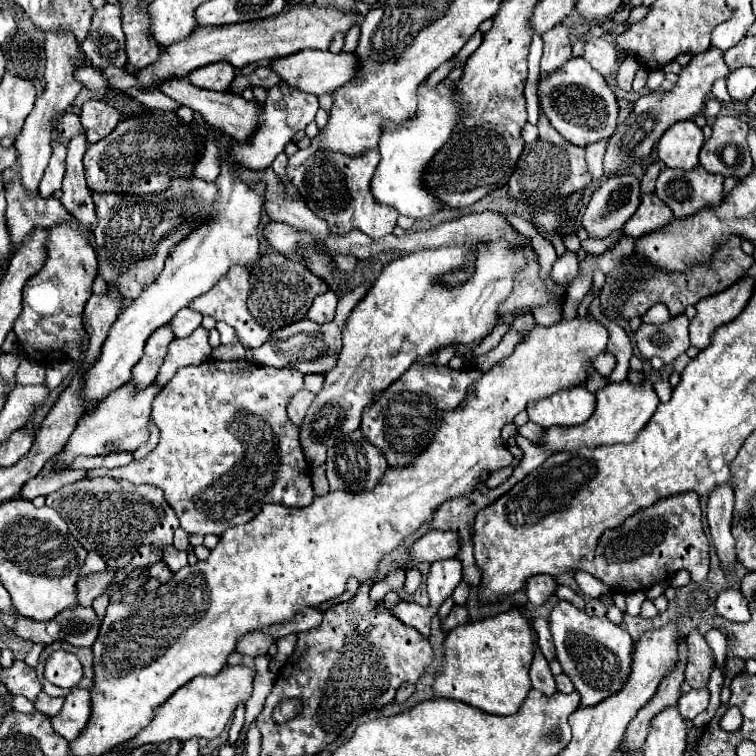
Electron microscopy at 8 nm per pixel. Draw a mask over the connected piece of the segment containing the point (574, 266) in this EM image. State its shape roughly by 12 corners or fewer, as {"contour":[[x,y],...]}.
{"contour":[[566,251],[550,271],[552,281],[568,287],[578,275],[576,253]]}

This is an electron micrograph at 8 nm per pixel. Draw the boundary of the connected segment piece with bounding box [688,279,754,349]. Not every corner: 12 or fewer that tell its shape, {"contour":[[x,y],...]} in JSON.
{"contour":[[754,279],[698,301],[690,345],[704,349],[716,327],[746,307]]}

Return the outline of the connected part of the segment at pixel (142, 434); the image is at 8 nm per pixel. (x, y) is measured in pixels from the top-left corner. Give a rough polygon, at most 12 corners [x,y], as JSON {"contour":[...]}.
{"contour":[[132,381],[86,413],[54,467],[134,453],[148,441],[156,381]]}

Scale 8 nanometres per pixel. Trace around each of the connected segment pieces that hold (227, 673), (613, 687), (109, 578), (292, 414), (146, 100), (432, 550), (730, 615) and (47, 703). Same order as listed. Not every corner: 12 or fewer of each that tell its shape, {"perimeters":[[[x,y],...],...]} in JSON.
{"perimeters":[[[256,671],[182,685],[126,747],[214,739],[252,697]],[[568,601],[550,617],[556,659],[592,707],[624,687],[634,639]],[[116,569],[78,581],[78,603],[90,607],[116,579]],[[304,391],[292,397],[288,417],[296,425],[304,423],[306,411],[316,399]],[[126,91],[156,111],[176,111],[178,101],[162,91]],[[428,531],[408,551],[416,563],[456,557],[452,531]],[[726,589],[716,599],[720,617],[732,623],[750,621],[748,601]],[[44,691],[36,699],[36,709],[48,717],[58,715],[64,699]]]}

